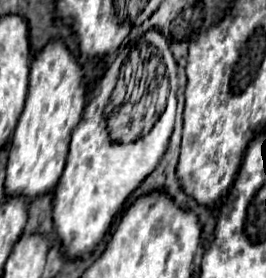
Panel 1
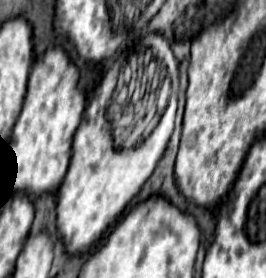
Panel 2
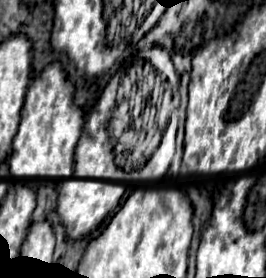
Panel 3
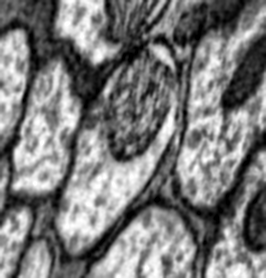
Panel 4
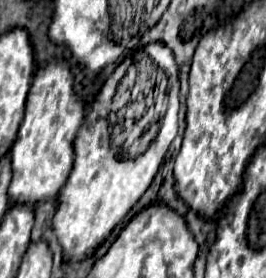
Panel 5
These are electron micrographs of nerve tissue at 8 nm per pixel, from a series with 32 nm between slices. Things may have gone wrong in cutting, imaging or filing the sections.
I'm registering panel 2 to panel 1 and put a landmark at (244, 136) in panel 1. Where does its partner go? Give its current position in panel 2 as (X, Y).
(244, 137)

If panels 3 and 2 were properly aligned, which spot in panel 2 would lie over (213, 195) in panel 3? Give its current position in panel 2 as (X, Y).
(215, 214)

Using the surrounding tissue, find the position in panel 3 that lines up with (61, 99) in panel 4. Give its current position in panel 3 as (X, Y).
(58, 113)

